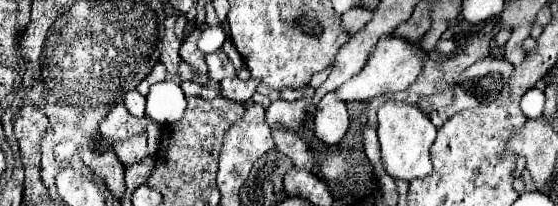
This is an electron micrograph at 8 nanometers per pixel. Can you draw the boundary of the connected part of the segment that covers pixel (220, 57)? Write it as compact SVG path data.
M223 50L207 54L205 60L207 60L207 66L209 66L209 78L211 80L221 82L223 78L233 78L235 76L235 68L233 68L231 60L227 58L227 54Z

